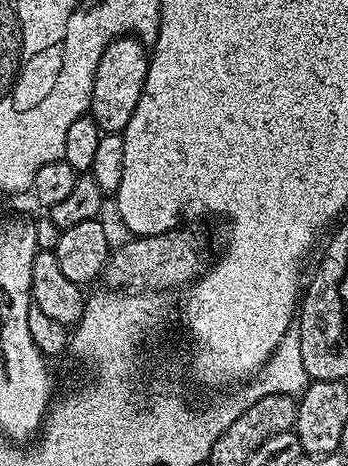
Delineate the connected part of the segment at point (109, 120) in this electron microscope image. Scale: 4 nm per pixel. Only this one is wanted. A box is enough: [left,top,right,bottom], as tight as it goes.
[89,37,148,133]

